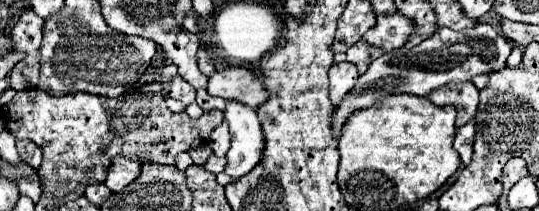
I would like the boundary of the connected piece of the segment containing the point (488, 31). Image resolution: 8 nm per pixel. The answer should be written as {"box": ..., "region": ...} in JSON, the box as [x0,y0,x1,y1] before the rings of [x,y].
{"box":[333,24,511,138],"region":[[[477,24],[475,28],[465,28],[461,32],[453,32],[449,28],[441,28],[435,32],[435,36],[431,36],[431,40],[425,40],[423,44],[407,50],[395,50],[395,52],[387,52],[381,58],[377,58],[369,70],[359,76],[355,88],[345,96],[343,104],[339,104],[333,112],[333,134],[335,138],[339,138],[341,128],[345,124],[345,120],[355,112],[355,110],[363,110],[367,106],[373,106],[373,102],[389,96],[389,94],[415,94],[415,96],[429,96],[429,92],[441,88],[443,84],[451,82],[451,80],[471,80],[477,74],[491,74],[495,70],[503,70],[507,56],[511,54],[511,44],[509,40],[505,40],[505,36],[501,36],[493,26],[489,24]]]}

